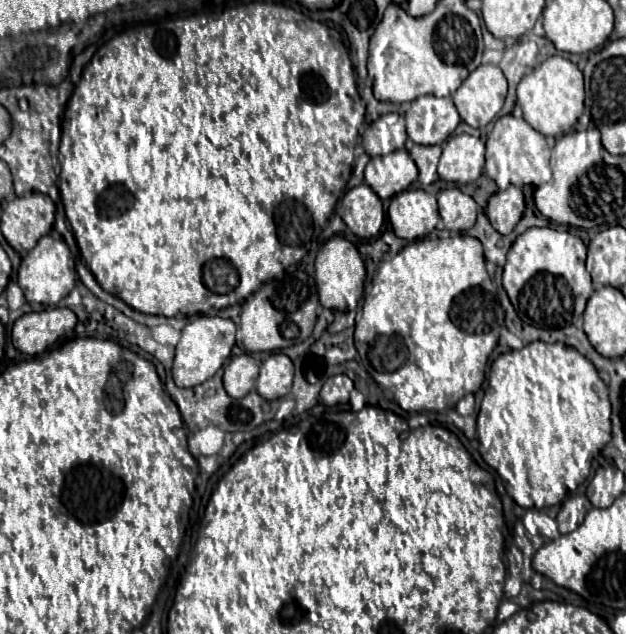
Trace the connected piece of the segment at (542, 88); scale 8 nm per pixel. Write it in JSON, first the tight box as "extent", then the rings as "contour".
{"extent":[512,56,583,136],"contour":[[[551,56],[541,66],[523,76],[516,89],[516,103],[512,116],[527,120],[543,136],[559,136],[573,128],[583,112],[583,74],[563,56]]]}

